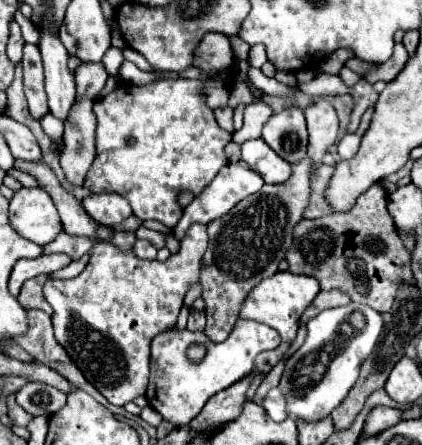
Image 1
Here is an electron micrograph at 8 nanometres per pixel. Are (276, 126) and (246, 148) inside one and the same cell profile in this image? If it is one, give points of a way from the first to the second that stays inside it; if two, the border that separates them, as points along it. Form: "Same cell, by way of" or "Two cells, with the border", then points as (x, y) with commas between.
Two cells, with the border (262, 138), (279, 157), (286, 159), (292, 164)

